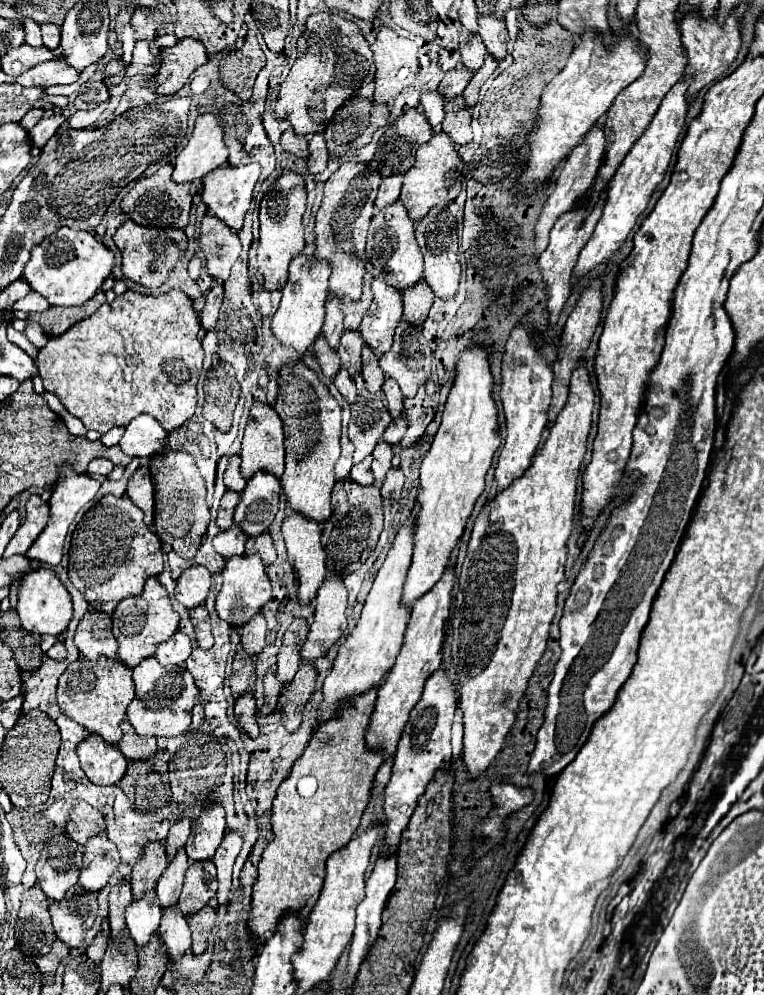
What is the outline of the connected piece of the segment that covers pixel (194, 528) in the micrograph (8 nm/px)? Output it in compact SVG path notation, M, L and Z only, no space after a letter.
M167 448L151 458L151 476L155 488L155 532L161 542L169 544L181 558L191 560L197 554L207 524L211 520L205 504L205 480L201 478L193 456Z

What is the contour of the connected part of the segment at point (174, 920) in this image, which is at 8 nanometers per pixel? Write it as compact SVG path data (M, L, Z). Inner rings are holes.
M171 908L171 912L163 912L159 936L167 948L169 962L179 964L179 960L191 948L191 932L187 926L187 918L177 908Z

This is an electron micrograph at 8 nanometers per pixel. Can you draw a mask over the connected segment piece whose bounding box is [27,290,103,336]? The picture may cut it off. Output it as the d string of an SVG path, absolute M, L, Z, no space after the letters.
M99 290L87 304L73 306L73 308L61 308L61 306L49 306L43 312L31 312L27 314L29 320L35 320L47 336L59 336L65 330L69 330L75 322L91 316L99 306L103 304L103 292Z

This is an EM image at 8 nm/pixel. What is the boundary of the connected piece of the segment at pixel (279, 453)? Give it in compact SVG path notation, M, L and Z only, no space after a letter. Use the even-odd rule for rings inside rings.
M255 402L251 406L249 412L249 420L245 426L245 434L243 434L243 442L241 442L241 474L243 478L251 478L257 472L269 472L275 478L281 478L283 474L283 458L285 458L285 450L283 450L283 426L281 426L281 418L277 416L277 412L269 406L269 404L261 404Z

